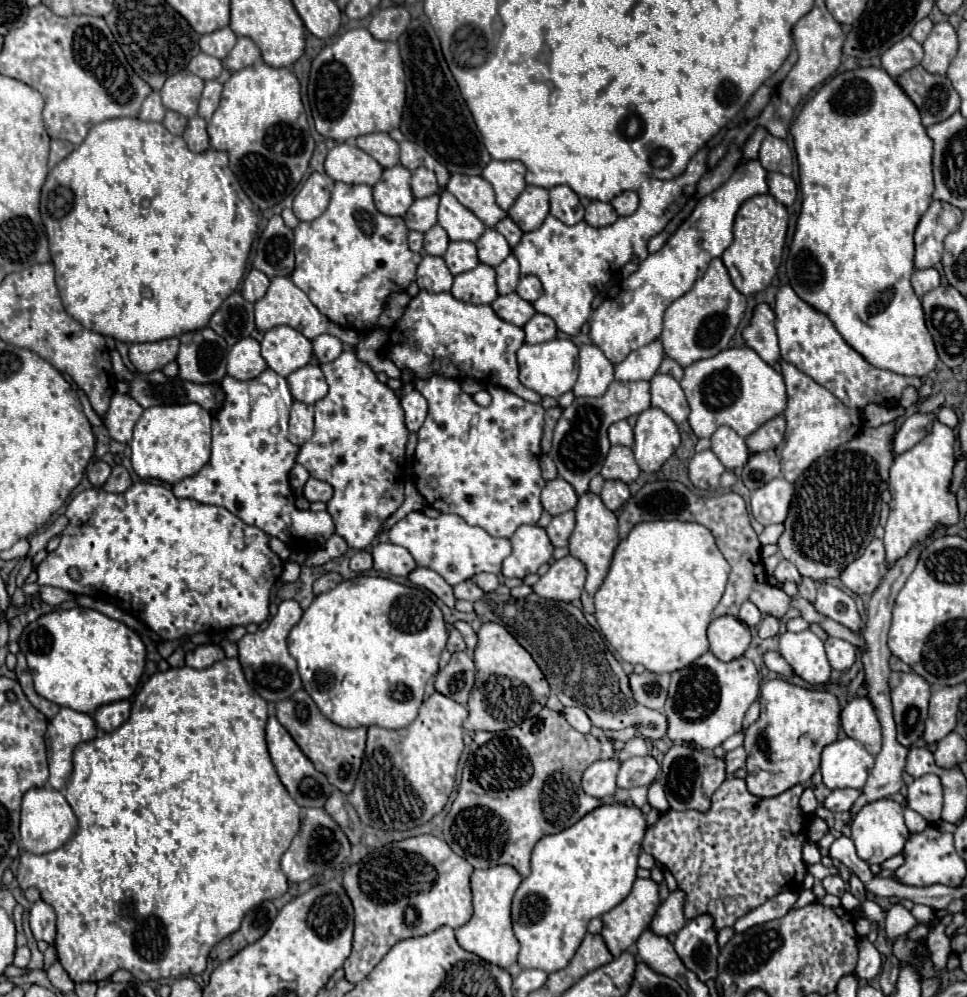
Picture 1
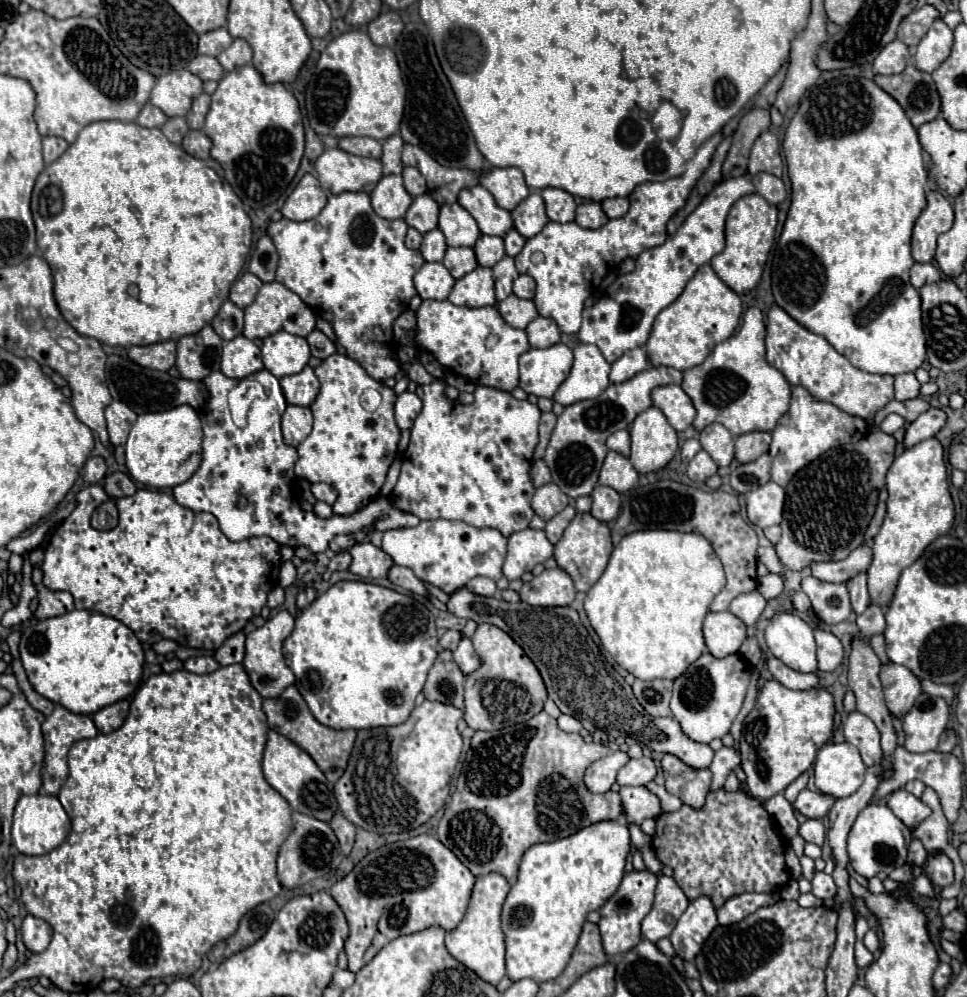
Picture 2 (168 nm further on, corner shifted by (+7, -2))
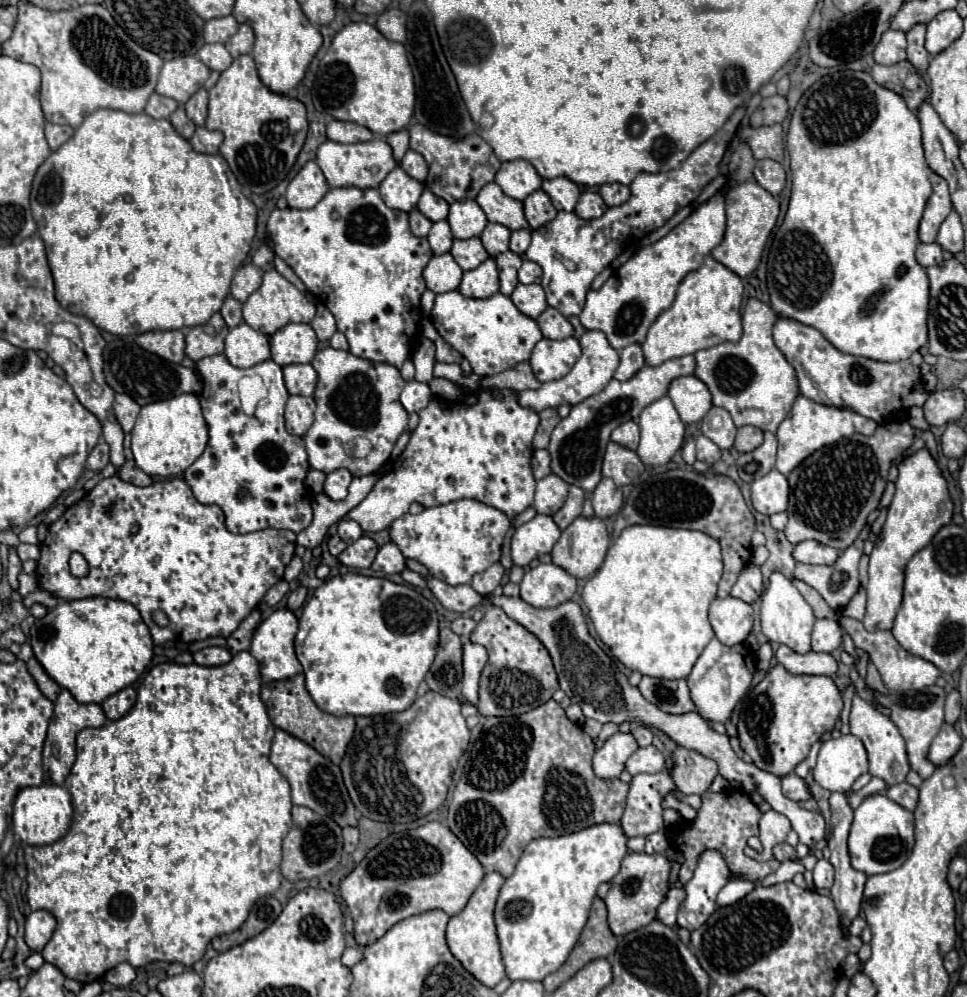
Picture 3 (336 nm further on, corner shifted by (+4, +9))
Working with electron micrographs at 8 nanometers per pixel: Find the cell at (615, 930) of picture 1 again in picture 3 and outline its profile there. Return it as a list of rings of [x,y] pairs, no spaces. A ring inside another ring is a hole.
[[[628,853],[624,857],[622,867],[610,881],[610,891],[604,899],[608,907],[608,923],[616,937],[636,931],[656,919],[656,911],[670,889],[670,867],[672,867],[670,859],[660,853],[656,855]]]

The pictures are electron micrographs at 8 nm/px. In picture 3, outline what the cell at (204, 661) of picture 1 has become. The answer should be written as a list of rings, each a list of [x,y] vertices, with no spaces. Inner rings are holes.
[[[206,647],[198,653],[194,653],[194,661],[198,665],[208,665],[208,667],[216,667],[216,665],[224,665],[232,659],[232,655],[228,653],[228,649],[224,647]]]

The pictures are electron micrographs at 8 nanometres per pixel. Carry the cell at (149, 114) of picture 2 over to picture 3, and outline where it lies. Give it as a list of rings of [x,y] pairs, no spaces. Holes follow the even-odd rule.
[[[152,93],[144,111],[154,119],[168,119],[176,109],[178,109],[178,101],[170,99],[170,97],[162,97],[158,93]]]

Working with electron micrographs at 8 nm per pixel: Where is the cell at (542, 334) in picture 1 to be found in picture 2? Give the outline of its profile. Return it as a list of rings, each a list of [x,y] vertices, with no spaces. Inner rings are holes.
[[[537,316],[527,328],[527,338],[533,348],[549,348],[559,342],[559,328],[551,318]]]

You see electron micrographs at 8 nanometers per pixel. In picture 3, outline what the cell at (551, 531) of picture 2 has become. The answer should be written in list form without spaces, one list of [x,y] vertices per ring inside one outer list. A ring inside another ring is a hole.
[[[572,485],[564,507],[558,513],[554,513],[554,523],[564,531],[576,517],[580,517],[582,505],[584,505],[584,491],[580,487]]]

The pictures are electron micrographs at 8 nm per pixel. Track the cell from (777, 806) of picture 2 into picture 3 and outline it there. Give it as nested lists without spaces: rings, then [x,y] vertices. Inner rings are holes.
[[[762,643],[760,647],[758,647],[758,651],[756,651],[756,665],[758,665],[758,669],[768,669],[770,667],[770,659],[774,657],[774,651],[772,651],[772,647],[770,647],[770,643]]]

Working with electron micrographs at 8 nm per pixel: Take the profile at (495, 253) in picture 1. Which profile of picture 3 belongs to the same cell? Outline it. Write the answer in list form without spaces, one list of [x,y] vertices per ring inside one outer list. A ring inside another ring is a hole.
[[[488,223],[484,233],[480,235],[486,251],[490,253],[490,257],[496,257],[498,253],[508,251],[508,243],[510,243],[510,229],[498,223]]]

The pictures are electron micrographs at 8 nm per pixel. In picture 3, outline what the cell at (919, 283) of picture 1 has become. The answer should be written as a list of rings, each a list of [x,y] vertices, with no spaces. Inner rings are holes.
[[[920,243],[916,249],[916,259],[922,267],[940,265],[944,261],[944,251],[938,243]]]

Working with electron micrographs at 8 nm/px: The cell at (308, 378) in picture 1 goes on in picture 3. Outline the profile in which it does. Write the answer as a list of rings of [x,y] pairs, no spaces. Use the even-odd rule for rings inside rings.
[[[286,365],[284,383],[290,395],[312,395],[318,375],[312,365]]]

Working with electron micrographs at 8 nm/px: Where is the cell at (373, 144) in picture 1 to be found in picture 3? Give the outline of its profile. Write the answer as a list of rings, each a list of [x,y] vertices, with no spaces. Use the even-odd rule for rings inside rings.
[[[332,119],[326,125],[326,135],[330,141],[338,141],[338,143],[358,143],[358,141],[370,141],[374,137],[370,129],[362,125],[354,125],[352,121],[338,121],[338,119]]]

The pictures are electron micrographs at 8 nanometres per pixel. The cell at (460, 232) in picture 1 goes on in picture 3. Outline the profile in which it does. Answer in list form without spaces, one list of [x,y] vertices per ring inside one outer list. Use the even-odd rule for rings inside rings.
[[[462,199],[450,205],[448,223],[456,239],[470,239],[482,235],[488,219],[474,199]]]

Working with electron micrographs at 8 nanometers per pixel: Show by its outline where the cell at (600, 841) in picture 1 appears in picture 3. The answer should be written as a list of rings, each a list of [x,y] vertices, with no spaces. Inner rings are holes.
[[[610,823],[554,839],[534,839],[524,849],[494,909],[500,953],[510,981],[542,981],[564,965],[588,921],[598,885],[618,873],[626,851],[624,831]]]

